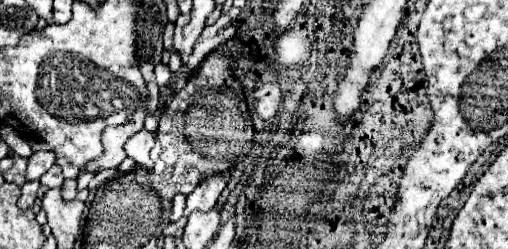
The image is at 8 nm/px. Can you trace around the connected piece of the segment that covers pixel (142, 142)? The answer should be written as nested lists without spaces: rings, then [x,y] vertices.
[[[144,128],[144,130],[140,130],[138,134],[134,134],[134,136],[128,140],[128,144],[124,146],[124,150],[126,150],[126,154],[128,154],[138,166],[152,168],[154,164],[152,164],[152,160],[150,160],[150,150],[152,150],[154,142],[156,142],[156,140],[154,140],[154,134]]]

